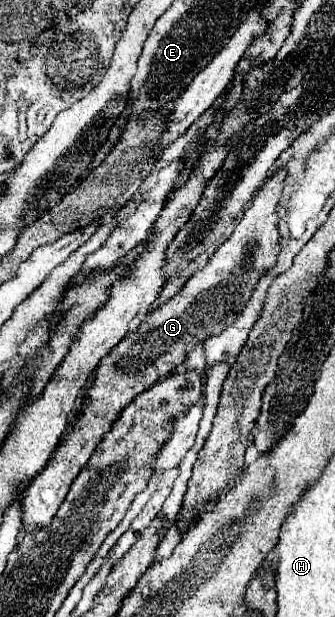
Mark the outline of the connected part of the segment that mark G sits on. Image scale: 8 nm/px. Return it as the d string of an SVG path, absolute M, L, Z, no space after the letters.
M279 167L255 193L251 207L245 209L231 237L209 257L207 265L197 271L173 299L155 307L137 331L127 333L121 343L101 359L87 389L91 399L89 407L83 411L83 417L75 429L63 435L41 475L37 475L21 493L21 529L25 533L43 529L51 523L61 501L65 501L69 485L89 461L93 449L97 449L101 443L101 437L109 433L113 421L117 421L121 415L121 409L125 409L125 405L129 405L139 393L153 387L161 377L167 377L177 365L181 365L197 341L201 343L207 337L219 335L225 327L235 323L237 315L251 299L259 279L277 265L277 255L281 251L277 205L281 201L285 177L285 167Z

